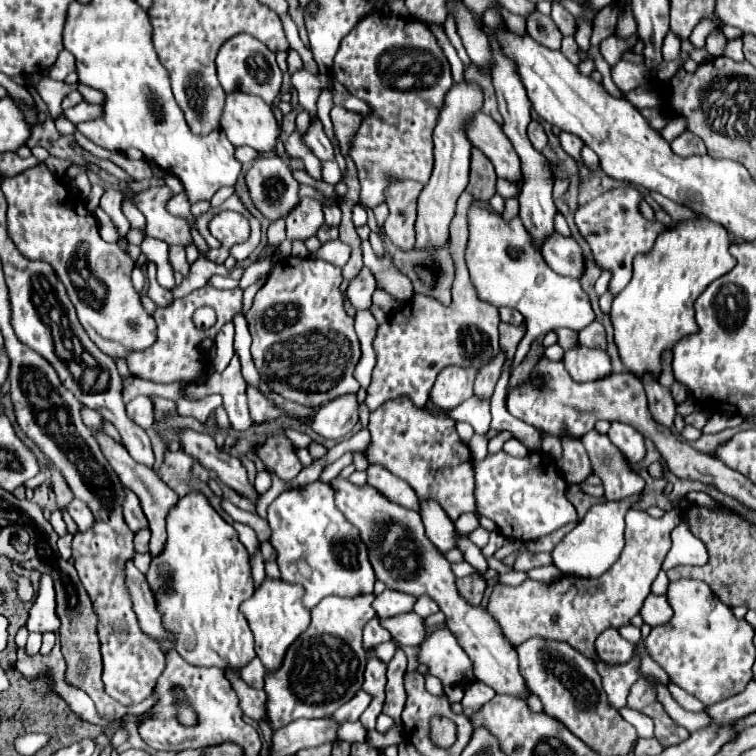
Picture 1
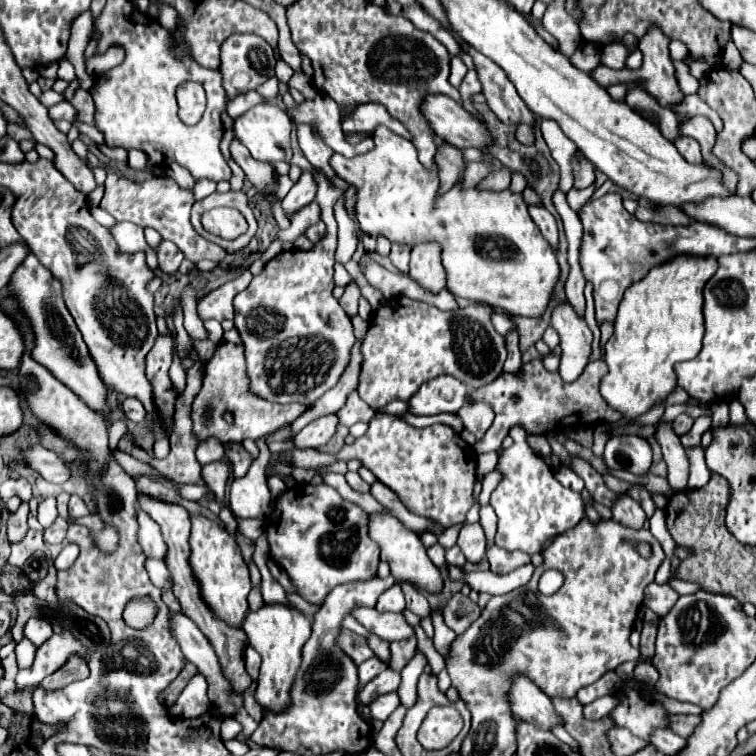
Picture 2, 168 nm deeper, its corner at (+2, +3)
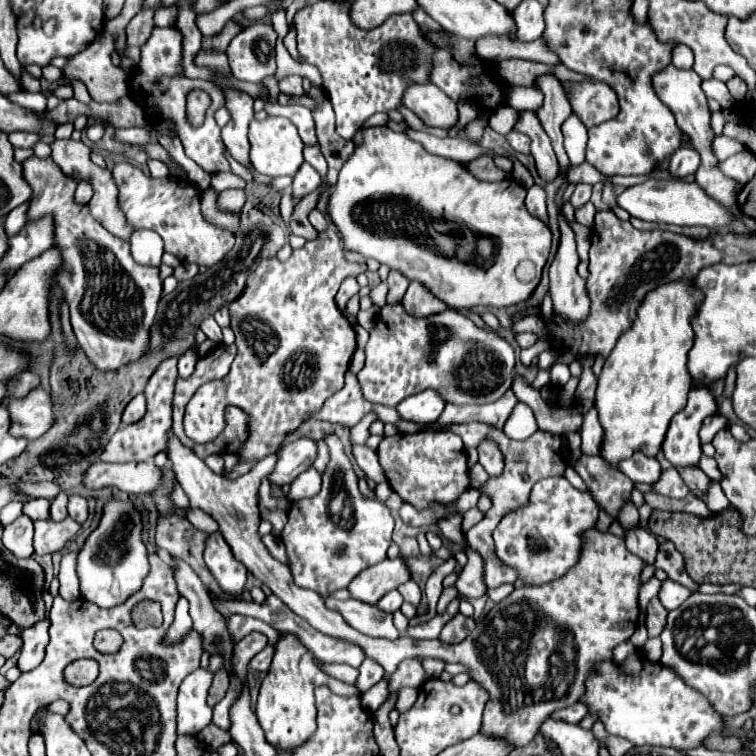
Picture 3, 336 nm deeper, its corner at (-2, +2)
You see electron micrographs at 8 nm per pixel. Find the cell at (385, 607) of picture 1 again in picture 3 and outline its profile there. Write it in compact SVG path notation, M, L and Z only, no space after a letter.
M389 591L377 601L377 607L383 609L383 611L393 613L393 611L397 611L401 607L401 603L403 603L403 597L399 595L399 591Z

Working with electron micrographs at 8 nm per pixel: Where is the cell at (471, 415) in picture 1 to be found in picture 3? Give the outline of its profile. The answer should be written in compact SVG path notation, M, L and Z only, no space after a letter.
M369 413L363 421L359 421L353 429L351 429L351 443L355 445L365 445L367 437L369 437L369 425L375 421L375 413Z

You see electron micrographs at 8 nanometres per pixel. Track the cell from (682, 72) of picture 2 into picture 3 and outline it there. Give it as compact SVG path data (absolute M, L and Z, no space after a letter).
M709 79L709 81L703 81L703 91L709 99L717 99L721 103L721 107L731 107L733 105L733 99L725 87L725 83L717 81L717 79Z

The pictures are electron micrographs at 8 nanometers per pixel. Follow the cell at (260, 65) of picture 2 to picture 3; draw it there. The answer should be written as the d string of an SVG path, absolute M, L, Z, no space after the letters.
M255 21L247 25L245 29L241 29L227 47L227 57L229 57L233 77L239 81L261 83L267 75L273 75L275 73L275 41L277 41L277 33L273 25L267 21Z

